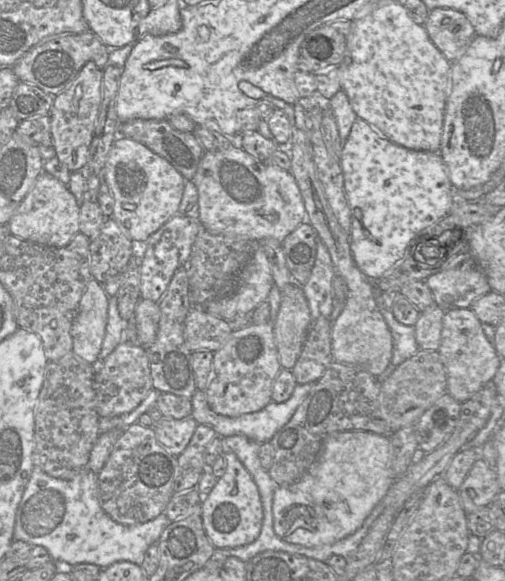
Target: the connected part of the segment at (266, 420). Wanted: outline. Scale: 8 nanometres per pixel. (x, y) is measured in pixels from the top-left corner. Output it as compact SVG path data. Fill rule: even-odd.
M314 383L297 384L291 397L282 403L271 401L263 409L254 413L246 413L237 417L223 416L215 413L207 402L205 390L196 390L191 397L191 416L198 424L210 426L218 436L225 438L233 435L243 435L260 444L269 442L274 434L285 426L294 415L295 411L306 398Z

